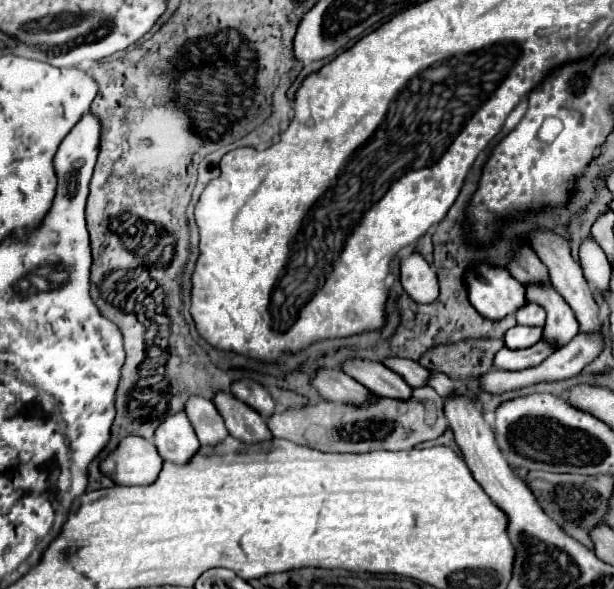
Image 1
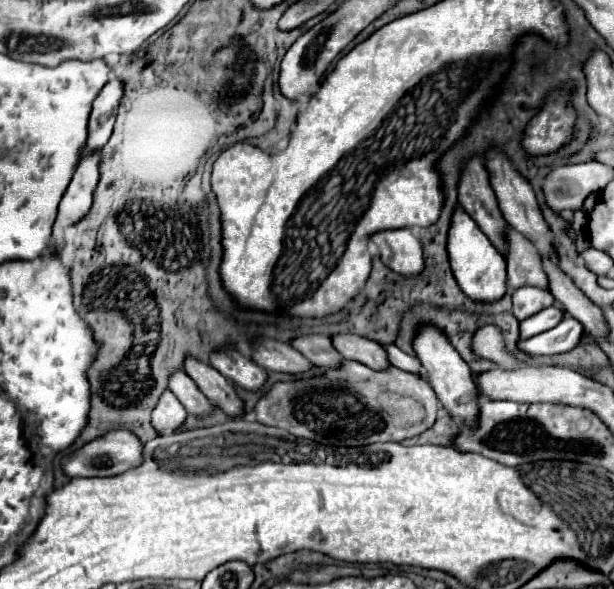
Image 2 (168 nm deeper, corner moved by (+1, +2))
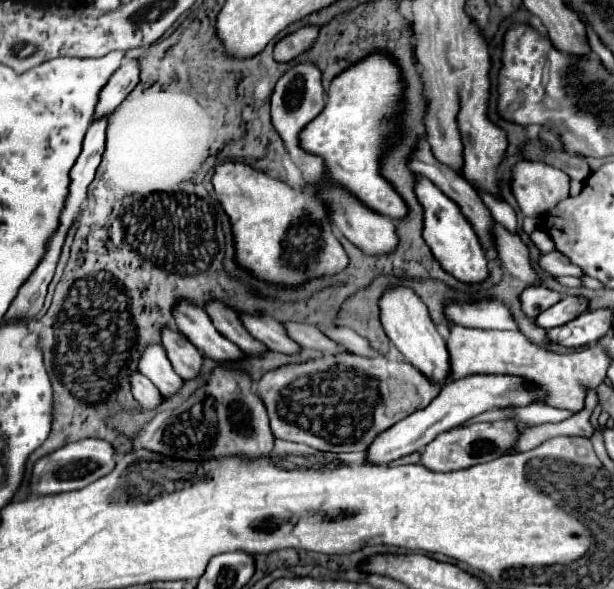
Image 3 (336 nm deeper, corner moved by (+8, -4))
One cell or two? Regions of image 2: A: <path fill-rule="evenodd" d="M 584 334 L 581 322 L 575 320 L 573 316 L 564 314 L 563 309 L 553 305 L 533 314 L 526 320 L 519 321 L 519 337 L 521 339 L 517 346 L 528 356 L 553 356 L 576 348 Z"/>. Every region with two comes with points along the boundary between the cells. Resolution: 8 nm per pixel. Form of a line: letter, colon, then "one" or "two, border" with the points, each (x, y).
A: two, border (564, 314), (560, 321), (546, 331), (521, 339)

